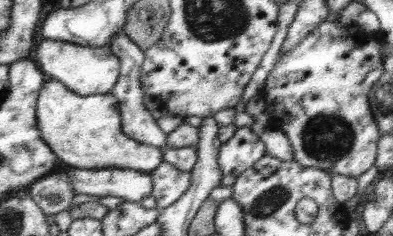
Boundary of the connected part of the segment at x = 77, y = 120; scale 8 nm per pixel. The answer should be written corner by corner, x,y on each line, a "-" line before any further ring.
47,78
37,101
37,119
42,138
66,166
77,168
129,168
149,172
165,163
167,151
145,147
139,140
121,133
121,104
111,93
82,96
58,79

